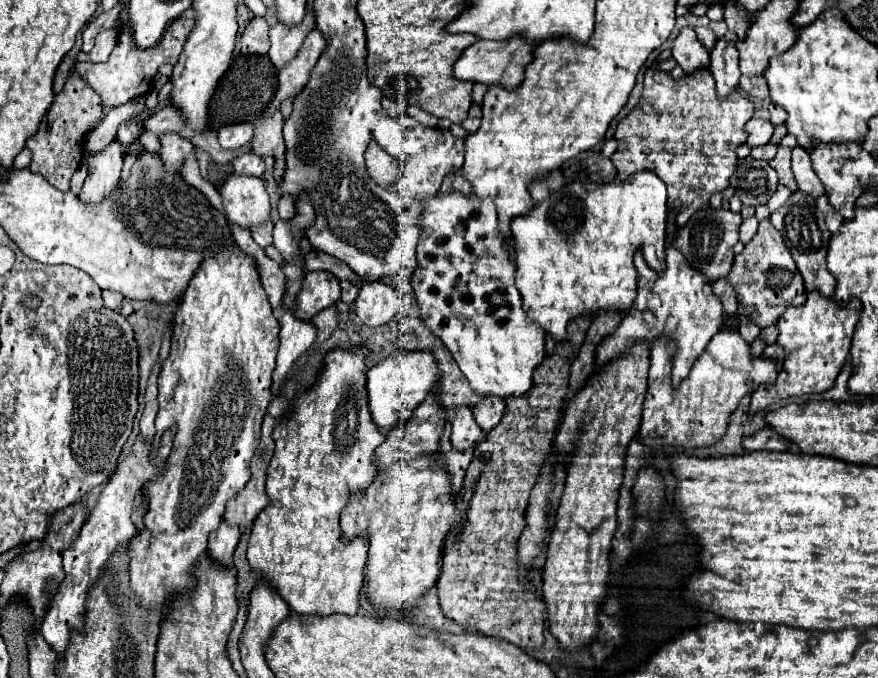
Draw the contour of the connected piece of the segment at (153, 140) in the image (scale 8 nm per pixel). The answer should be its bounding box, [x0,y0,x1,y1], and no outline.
[138,131,160,153]

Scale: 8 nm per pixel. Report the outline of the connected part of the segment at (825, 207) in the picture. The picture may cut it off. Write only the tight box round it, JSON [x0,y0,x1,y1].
[818,195,844,233]

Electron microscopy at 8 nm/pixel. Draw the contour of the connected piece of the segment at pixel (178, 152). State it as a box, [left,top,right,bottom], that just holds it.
[160,133,196,175]

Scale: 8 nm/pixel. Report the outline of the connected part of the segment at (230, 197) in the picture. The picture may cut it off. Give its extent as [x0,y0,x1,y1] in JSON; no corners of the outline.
[216,175,270,229]

